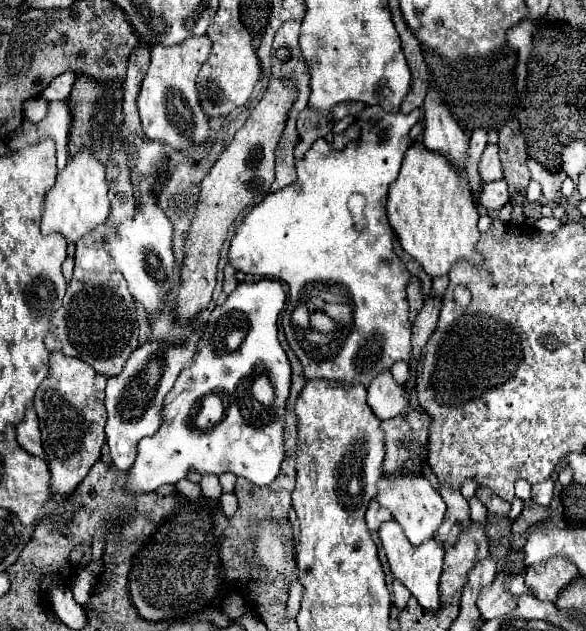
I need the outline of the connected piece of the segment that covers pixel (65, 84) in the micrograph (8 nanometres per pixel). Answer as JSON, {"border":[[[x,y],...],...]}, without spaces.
{"border":[[[63,72],[59,74],[57,78],[53,78],[45,90],[41,92],[41,96],[45,100],[67,100],[67,96],[71,94],[71,88],[73,88],[73,82],[75,82],[75,72]]]}

